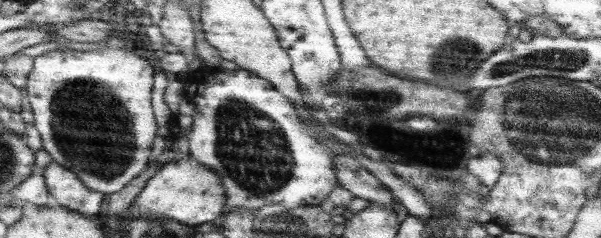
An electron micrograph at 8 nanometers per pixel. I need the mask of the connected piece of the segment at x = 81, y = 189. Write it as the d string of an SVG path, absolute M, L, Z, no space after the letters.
M51 162L41 170L47 191L53 196L56 205L63 206L71 212L77 212L84 217L102 214L99 210L105 201L105 195L89 191L69 170Z

